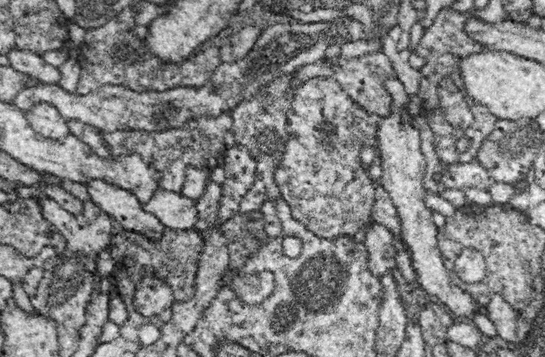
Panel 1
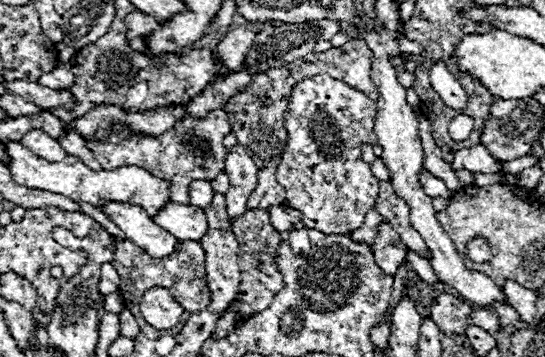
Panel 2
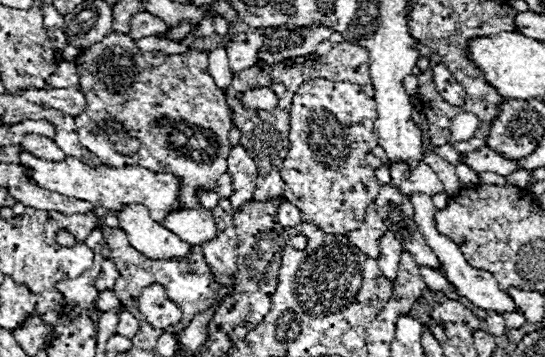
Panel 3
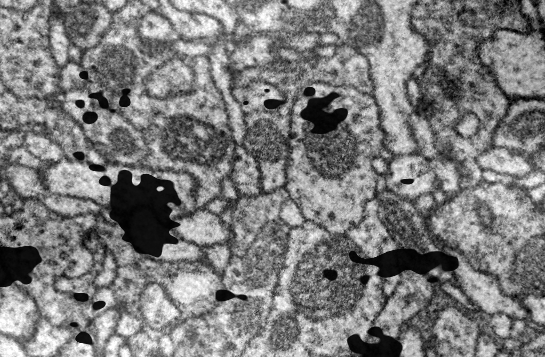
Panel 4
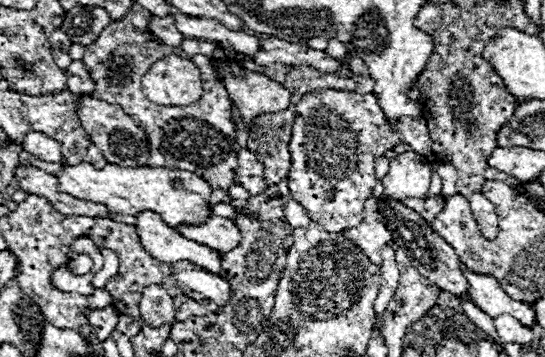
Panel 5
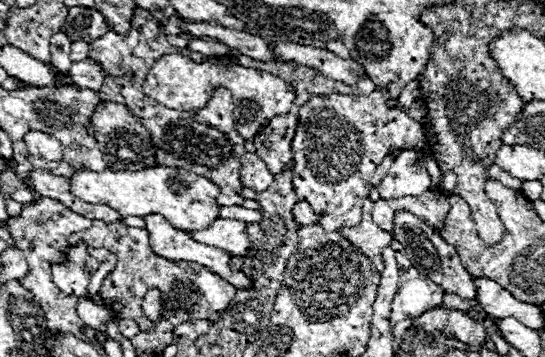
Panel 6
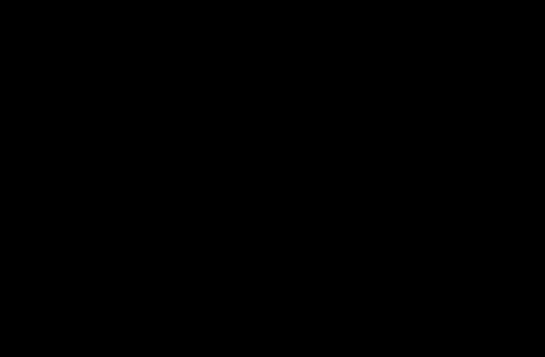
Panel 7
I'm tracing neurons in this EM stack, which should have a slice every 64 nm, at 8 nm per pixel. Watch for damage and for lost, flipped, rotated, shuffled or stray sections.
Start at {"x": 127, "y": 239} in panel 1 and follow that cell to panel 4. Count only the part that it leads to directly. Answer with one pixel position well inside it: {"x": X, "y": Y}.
{"x": 195, "y": 288}

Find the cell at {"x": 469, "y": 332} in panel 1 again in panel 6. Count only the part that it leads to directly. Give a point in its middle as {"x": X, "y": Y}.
{"x": 527, "y": 340}

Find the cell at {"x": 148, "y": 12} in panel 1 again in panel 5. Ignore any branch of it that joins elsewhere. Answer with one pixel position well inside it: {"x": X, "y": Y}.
{"x": 163, "y": 28}

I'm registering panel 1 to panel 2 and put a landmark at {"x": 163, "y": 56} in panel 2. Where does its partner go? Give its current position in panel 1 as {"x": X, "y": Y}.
{"x": 175, "y": 46}

